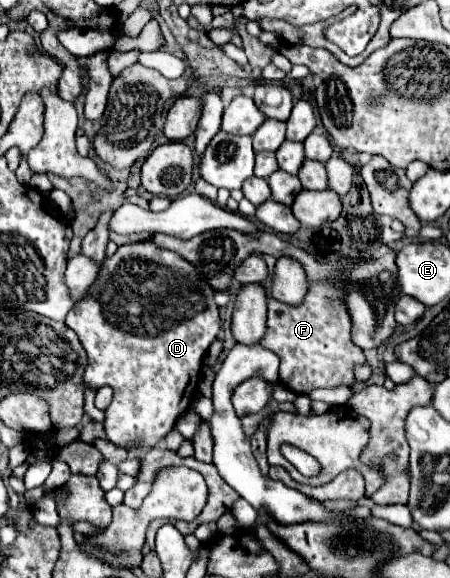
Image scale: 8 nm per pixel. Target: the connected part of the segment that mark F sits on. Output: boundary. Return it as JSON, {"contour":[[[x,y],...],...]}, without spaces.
{"contour":[[[338,279],[312,283],[302,305],[292,307],[268,299],[268,329],[260,345],[280,357],[280,383],[294,393],[308,393],[318,387],[352,387],[354,365],[366,357],[350,339],[350,315],[344,305],[344,289]]]}

